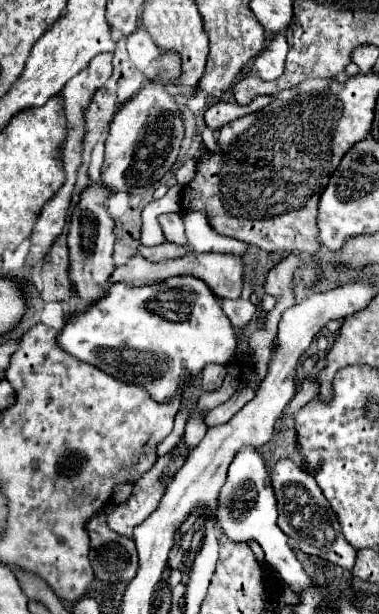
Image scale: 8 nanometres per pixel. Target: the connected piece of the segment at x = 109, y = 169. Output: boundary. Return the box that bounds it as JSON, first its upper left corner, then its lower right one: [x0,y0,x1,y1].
[101,80,185,192]

